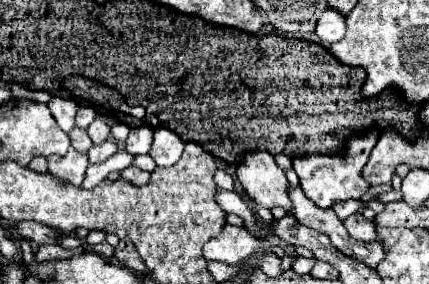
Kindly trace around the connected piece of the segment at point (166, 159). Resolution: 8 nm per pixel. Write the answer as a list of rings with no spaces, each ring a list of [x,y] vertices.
[[[157,129],[149,155],[155,159],[157,167],[171,167],[179,161],[183,153],[183,145],[185,143],[177,137],[177,133],[169,129]]]

